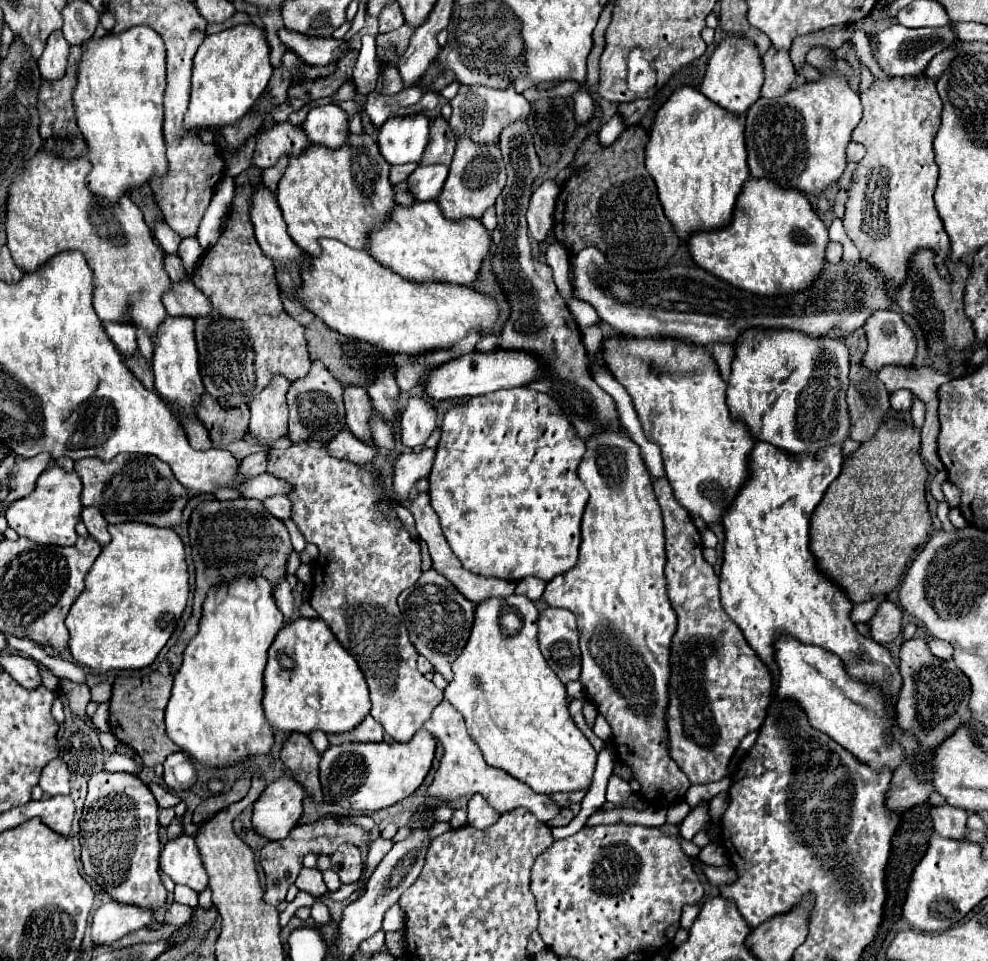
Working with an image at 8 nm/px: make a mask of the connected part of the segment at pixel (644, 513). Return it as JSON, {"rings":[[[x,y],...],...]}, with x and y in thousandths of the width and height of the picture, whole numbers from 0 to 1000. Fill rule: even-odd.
{"rings":[[[630,444],[626,448],[607,446],[593,457],[593,469],[585,484],[585,494],[597,513],[589,538],[587,580],[575,596],[561,600],[553,609],[549,621],[557,632],[569,632],[583,640],[589,675],[587,711],[593,715],[593,725],[617,752],[621,761],[619,775],[648,813],[648,825],[652,831],[660,838],[676,840],[678,836],[692,831],[698,813],[684,792],[678,790],[674,777],[674,715],[678,704],[678,667],[684,657],[684,638],[674,619],[670,532],[662,517],[660,496],[648,476],[648,467]],[[678,823],[682,823],[684,829],[676,829]]]}

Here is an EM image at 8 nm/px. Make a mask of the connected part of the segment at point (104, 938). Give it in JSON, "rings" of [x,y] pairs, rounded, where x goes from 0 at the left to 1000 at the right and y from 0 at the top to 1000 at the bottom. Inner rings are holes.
{"rings":[[[109,938],[95,950],[93,977],[97,983],[111,983],[136,967],[148,965],[150,960],[154,960],[154,948]]]}

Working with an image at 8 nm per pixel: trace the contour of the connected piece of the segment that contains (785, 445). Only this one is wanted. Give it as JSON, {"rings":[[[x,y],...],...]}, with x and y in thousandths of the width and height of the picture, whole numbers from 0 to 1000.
{"rings":[[[775,342],[775,347],[751,347],[743,359],[741,390],[737,394],[737,424],[743,436],[757,442],[763,457],[777,459],[802,473],[826,471],[836,463],[860,455],[860,436],[856,421],[858,405],[858,361],[842,351],[816,351],[800,342]]]}

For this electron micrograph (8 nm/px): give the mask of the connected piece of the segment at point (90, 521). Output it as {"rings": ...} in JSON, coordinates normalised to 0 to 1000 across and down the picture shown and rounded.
{"rings":[[[85,528],[83,532],[83,542],[87,544],[89,548],[89,555],[101,565],[101,567],[107,567],[111,565],[111,555],[109,555],[109,544],[107,540],[103,538],[101,530],[95,530],[95,528]]]}

